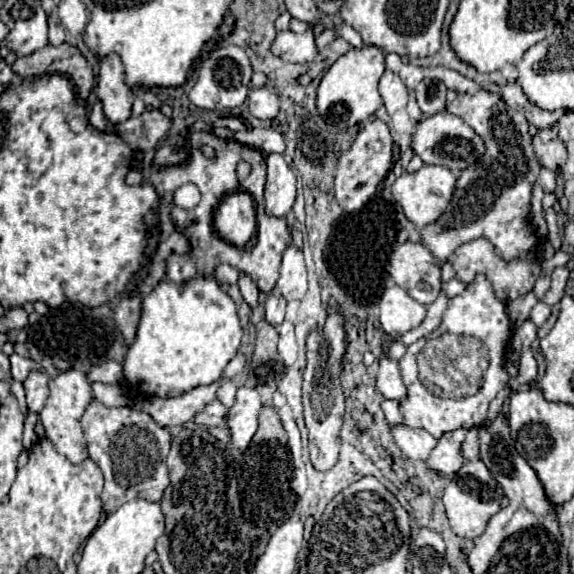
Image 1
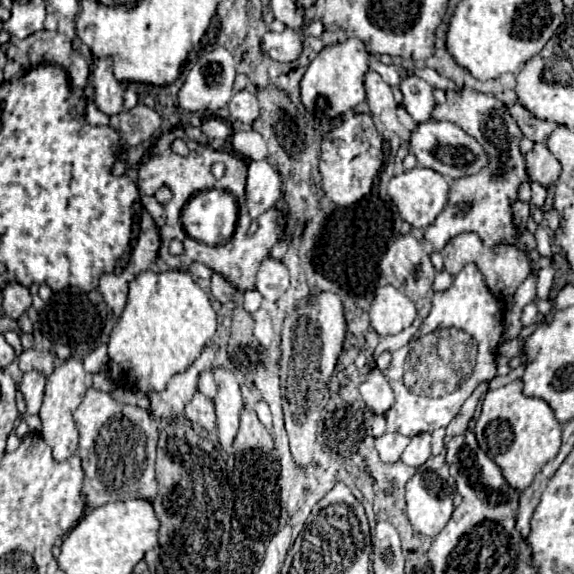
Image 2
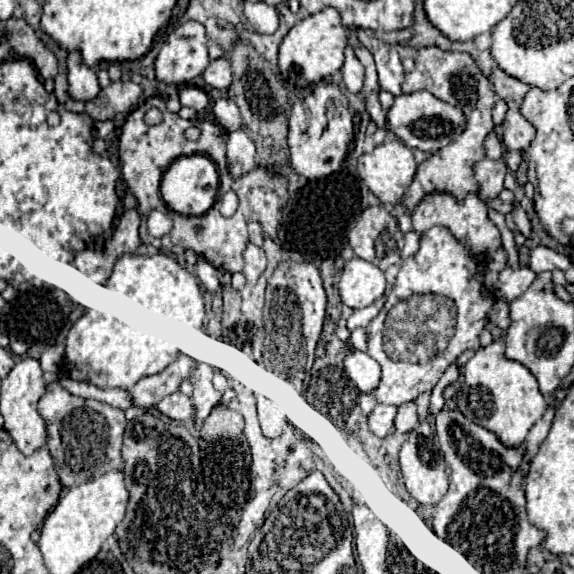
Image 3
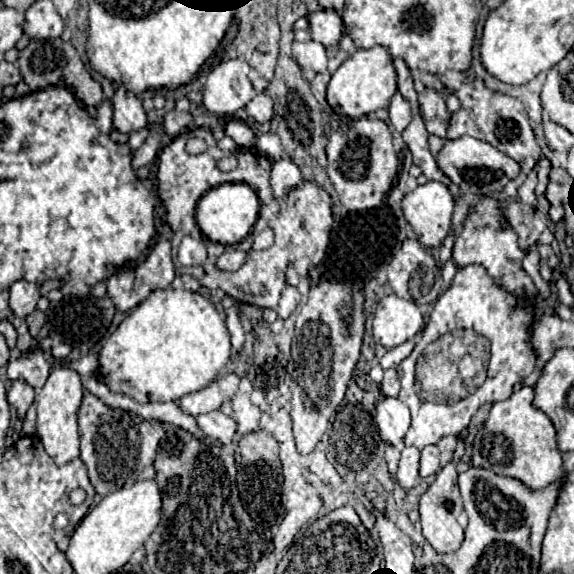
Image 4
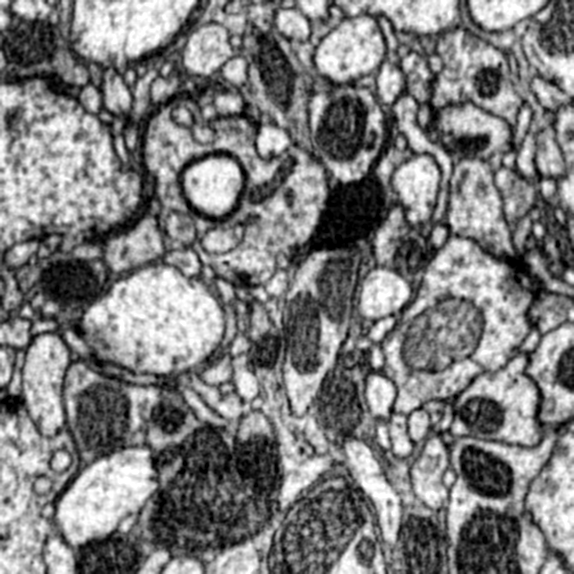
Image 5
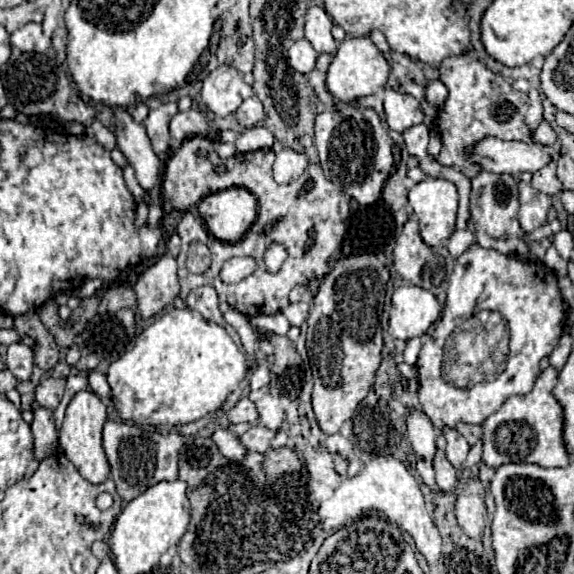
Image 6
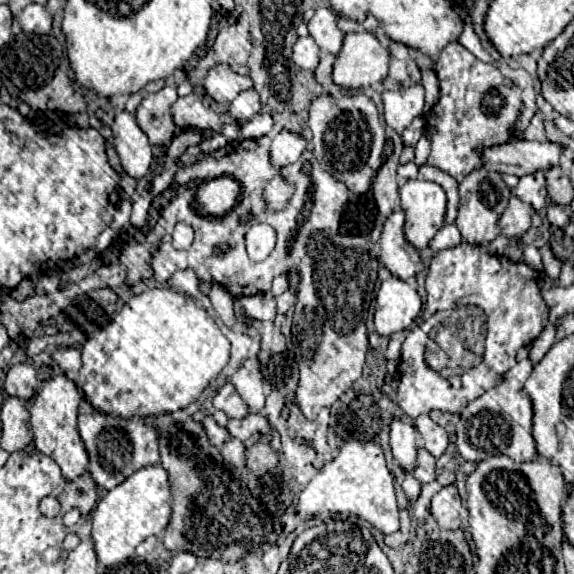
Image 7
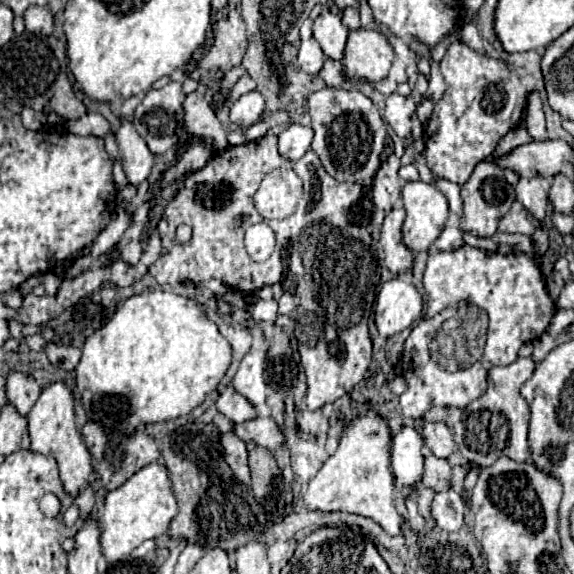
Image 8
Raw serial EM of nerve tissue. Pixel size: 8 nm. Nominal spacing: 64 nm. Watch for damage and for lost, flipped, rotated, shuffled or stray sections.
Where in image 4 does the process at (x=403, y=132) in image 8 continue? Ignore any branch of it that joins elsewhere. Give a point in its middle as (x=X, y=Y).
(x=400, y=110)

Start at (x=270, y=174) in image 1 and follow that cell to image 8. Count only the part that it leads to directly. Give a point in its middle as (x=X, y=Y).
(x=293, y=143)

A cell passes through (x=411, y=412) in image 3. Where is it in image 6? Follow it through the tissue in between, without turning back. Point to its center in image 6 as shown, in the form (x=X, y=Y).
(x=457, y=446)

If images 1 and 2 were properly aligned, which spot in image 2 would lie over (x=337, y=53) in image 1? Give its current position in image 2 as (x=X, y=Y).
(x=314, y=49)

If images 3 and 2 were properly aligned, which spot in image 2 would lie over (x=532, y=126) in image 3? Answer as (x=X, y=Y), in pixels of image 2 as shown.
(x=561, y=167)

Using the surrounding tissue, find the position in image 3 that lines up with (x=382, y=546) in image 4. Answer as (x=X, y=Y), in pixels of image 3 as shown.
(x=353, y=522)

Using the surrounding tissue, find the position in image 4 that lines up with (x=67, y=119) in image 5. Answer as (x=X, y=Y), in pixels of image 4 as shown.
(x=80, y=143)

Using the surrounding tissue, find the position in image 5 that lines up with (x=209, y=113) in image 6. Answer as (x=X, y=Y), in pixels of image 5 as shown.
(x=193, y=74)

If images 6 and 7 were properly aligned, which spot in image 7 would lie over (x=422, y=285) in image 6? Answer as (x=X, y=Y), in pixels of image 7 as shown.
(x=405, y=280)

